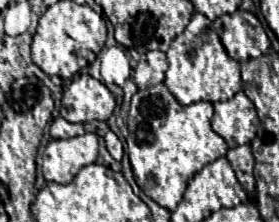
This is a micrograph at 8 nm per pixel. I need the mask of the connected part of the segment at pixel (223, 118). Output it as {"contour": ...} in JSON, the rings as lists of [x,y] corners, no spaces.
{"contour":[[[239,91],[233,99],[215,103],[215,113],[211,119],[211,127],[217,135],[225,139],[229,147],[247,145],[255,139],[259,117],[255,111],[255,105],[245,97],[243,91]]]}

